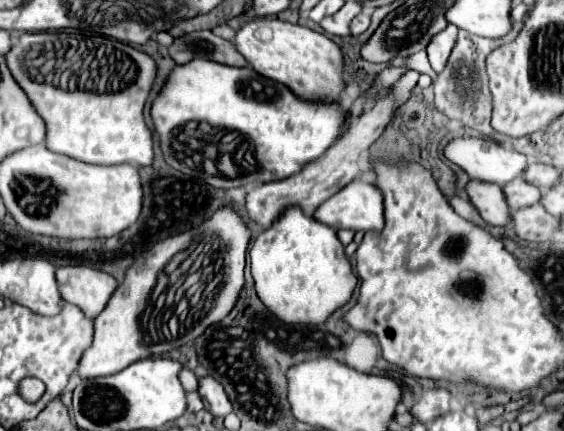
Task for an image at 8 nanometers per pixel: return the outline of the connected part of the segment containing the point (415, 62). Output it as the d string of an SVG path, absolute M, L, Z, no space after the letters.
M425 50L415 53L411 57L405 59L403 62L398 61L398 59L394 59L392 62L392 65L394 66L402 64L405 64L409 70L416 70L420 74L429 75L433 80L437 77L437 74L433 71L433 69L430 66Z

